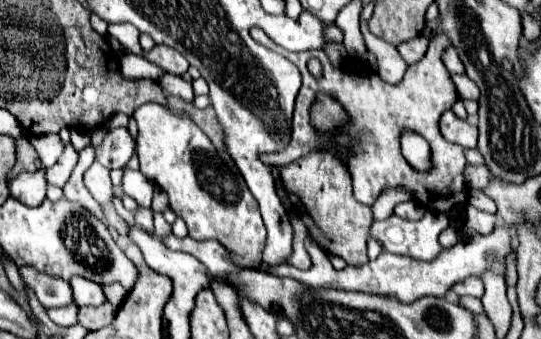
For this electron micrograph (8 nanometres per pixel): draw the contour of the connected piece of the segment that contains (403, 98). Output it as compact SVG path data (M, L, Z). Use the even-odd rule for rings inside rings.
M257 27L251 29L251 37L257 43L265 45L267 49L281 53L291 63L295 63L303 77L303 85L301 85L297 101L295 101L291 143L283 151L271 153L269 165L287 165L289 161L297 161L305 153L321 147L321 145L317 145L317 141L313 141L313 129L309 129L309 101L313 101L313 93L317 93L317 89L325 89L325 93L333 93L333 97L337 97L337 101L341 101L341 105L345 105L345 109L349 109L349 113L353 113L353 145L357 145L357 157L353 157L353 169L349 169L349 173L353 179L353 193L355 193L357 201L361 201L363 205L371 205L385 187L403 187L421 205L425 205L427 209L445 213L445 215L449 213L449 209L453 205L459 207L459 205L467 203L465 201L467 199L465 179L461 177L461 169L465 169L465 165L467 165L463 149L459 145L445 141L437 129L437 121L439 121L441 113L445 109L451 109L451 105L457 99L457 91L453 91L453 81L449 77L449 71L445 69L445 65L441 61L443 51L451 45L451 41L443 33L437 33L431 39L429 49L421 61L407 67L405 77L399 85L389 85L389 83L381 81L381 77L377 73L371 73L363 67L359 69L359 75L355 75L353 69L347 65L343 71L339 71L329 63L329 59L323 51L319 51L323 75L319 79L315 79L309 73L307 63L317 53L313 53L313 51L289 53L289 51L277 47L273 41L269 41L265 31L261 31ZM403 129L417 131L431 145L431 169L429 171L425 171L425 173L415 171L401 155L399 137L401 137Z

